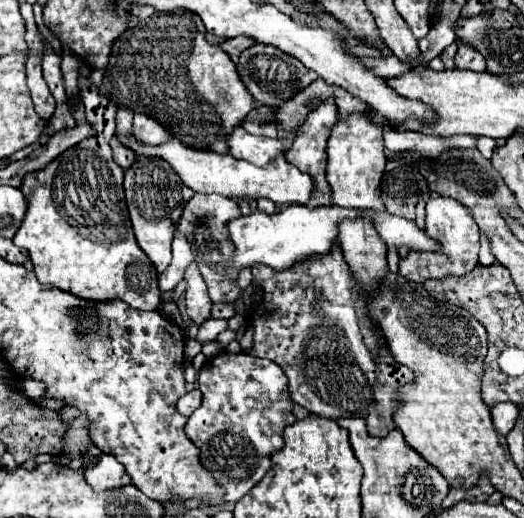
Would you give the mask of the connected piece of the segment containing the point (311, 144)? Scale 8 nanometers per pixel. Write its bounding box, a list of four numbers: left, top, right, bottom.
[286,97,338,207]

